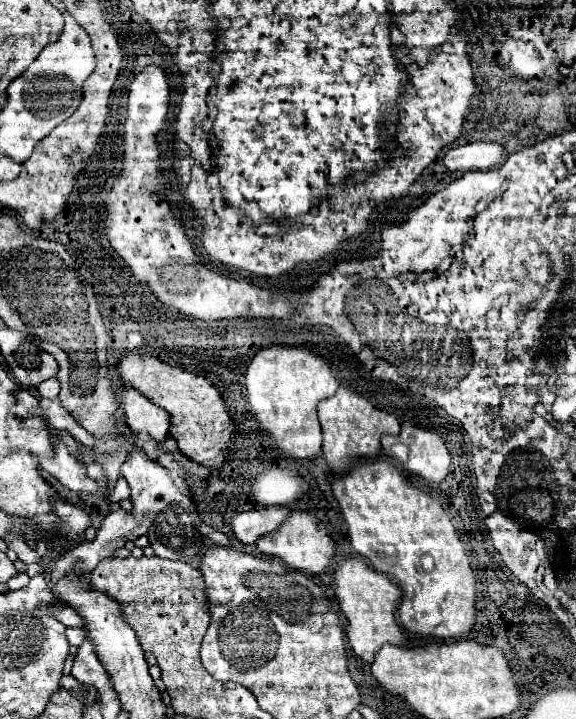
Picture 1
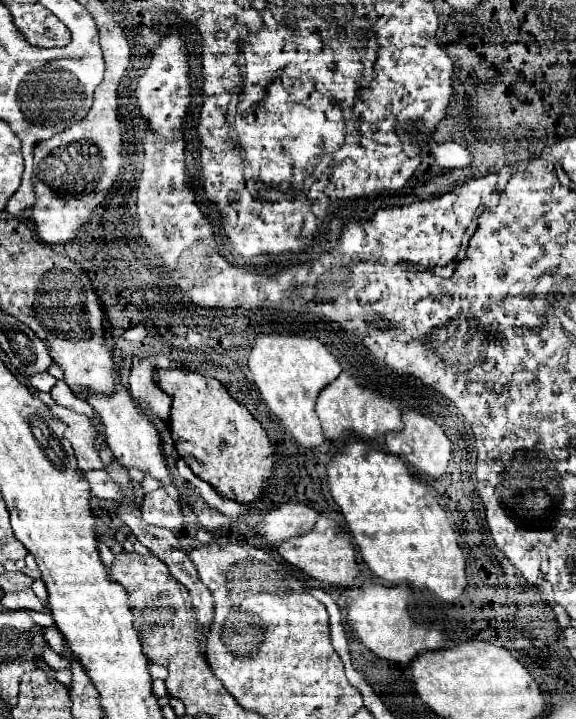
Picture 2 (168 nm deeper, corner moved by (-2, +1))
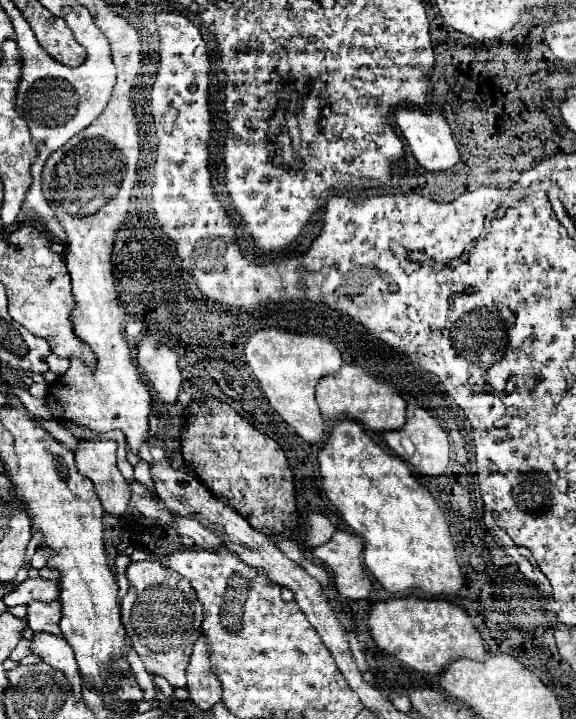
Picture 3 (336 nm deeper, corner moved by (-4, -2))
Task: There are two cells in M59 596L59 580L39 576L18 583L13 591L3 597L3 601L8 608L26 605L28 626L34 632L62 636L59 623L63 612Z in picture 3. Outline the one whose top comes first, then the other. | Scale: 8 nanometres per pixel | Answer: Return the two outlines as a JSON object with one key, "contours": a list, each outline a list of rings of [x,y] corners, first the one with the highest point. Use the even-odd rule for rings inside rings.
{"contours":[[[[36,577],[27,578],[22,583],[18,583],[13,591],[3,597],[7,607],[15,605],[28,606],[33,602],[58,601],[60,596],[60,584],[58,579]]],[[[60,600],[47,602],[33,602],[27,606],[28,626],[34,632],[45,632],[50,635],[62,636],[59,626],[63,612]]]]}

